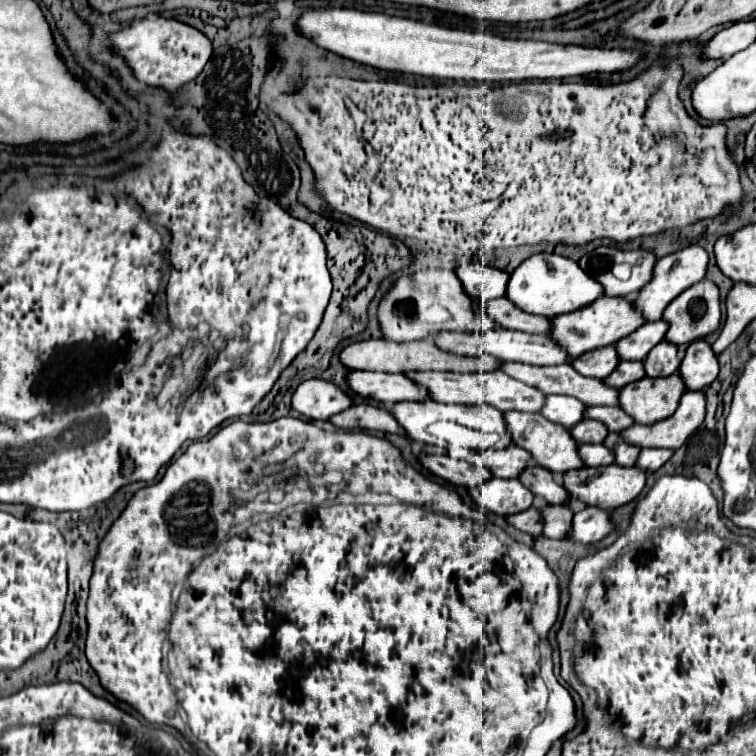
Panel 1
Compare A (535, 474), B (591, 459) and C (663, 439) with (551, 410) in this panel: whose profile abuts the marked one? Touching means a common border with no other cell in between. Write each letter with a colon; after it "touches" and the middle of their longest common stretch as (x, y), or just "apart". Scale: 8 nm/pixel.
A: apart
B: apart
C: apart

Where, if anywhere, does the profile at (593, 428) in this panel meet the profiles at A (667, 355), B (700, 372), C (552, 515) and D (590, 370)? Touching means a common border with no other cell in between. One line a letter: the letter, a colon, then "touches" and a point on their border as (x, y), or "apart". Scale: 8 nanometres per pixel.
A: apart
B: apart
C: apart
D: apart

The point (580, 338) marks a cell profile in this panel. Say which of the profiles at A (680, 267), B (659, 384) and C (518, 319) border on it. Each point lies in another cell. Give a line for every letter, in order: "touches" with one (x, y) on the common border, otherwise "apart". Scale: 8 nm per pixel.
A: touches (638, 309)
B: apart
C: touches (553, 327)

